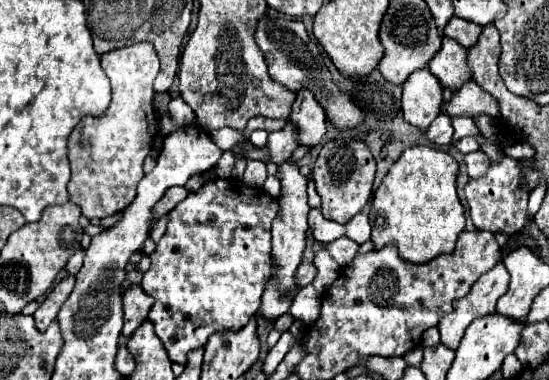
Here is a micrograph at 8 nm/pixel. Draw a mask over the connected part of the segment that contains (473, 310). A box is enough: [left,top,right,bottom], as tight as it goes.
[438,262,510,350]

